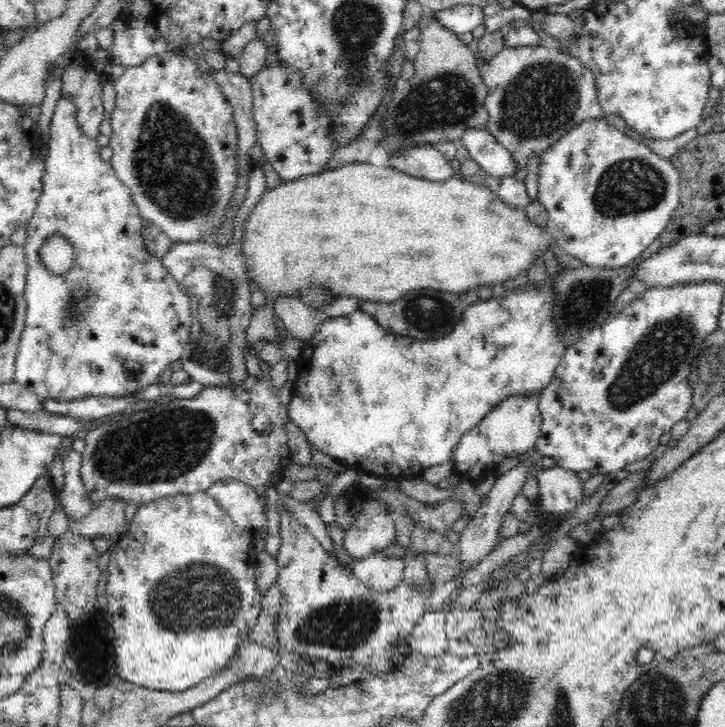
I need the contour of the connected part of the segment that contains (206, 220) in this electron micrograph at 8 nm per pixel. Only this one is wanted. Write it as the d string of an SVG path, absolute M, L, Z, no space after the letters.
M172 51L152 54L145 58L136 66L127 66L124 73L115 80L114 88L116 91L115 104L110 112L110 128L112 134L108 137L108 146L112 149L112 159L109 161L112 169L116 171L116 177L124 186L130 189L132 201L140 210L144 220L148 220L149 224L154 224L164 231L174 242L187 243L197 241L200 237L214 237L216 227L226 211L234 187L236 186L236 146L238 143L237 126L233 121L233 110L231 104L226 100L222 91L218 88L217 82L214 82L206 75L206 71L202 71L196 63L188 59L175 55Z

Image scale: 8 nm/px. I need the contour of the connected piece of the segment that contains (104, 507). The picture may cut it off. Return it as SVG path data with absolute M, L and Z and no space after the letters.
M104 497L95 504L86 518L69 521L68 530L84 538L108 535L112 542L116 542L127 529L128 521L124 517L126 506L126 501L122 498Z

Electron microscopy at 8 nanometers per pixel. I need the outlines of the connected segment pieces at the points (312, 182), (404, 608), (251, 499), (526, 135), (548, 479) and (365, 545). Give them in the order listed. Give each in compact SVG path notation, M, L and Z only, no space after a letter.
M368 162L346 164L334 170L327 169L316 174L306 174L294 180L282 181L272 188L266 187L258 204L248 212L248 216L243 220L241 229L240 254L243 265L246 266L246 279L262 292L268 302L276 302L278 298L286 298L286 296L300 297L306 290L330 290L331 294L336 297L386 303L394 302L408 290L416 290L416 288L464 292L472 288L474 284L488 284L488 282L494 284L494 282L504 282L508 278L514 278L520 270L530 268L530 262L538 254L550 248L550 244L554 244L547 233L546 226L540 227L528 220L525 211L510 209L504 205L504 201L500 201L500 198L496 197L496 194L486 185L478 186L459 177L448 178L444 182L428 181L394 171L391 167L373 166Z
M288 507L279 512L279 522L278 522L278 536L280 537L280 547L277 553L276 562L278 569L278 578L277 583L278 587L282 591L282 600L281 607L279 610L279 622L278 626L278 634L277 636L280 638L280 643L290 652L294 654L299 654L303 657L304 660L314 657L321 657L326 659L332 663L332 670L340 670L344 667L352 666L355 664L366 664L367 670L377 670L380 674L389 673L390 671L394 671L398 666L404 662L404 658L408 653L408 642L409 636L412 630L415 628L415 625L419 623L420 618L424 616L424 597L426 594L431 594L431 588L434 587L429 582L426 582L420 590L415 590L413 586L409 586L405 582L400 582L394 590L390 590L390 592L376 592L371 588L366 588L358 578L356 578L352 569L348 566L347 571L340 571L338 567L336 567L336 561L319 545L319 542L308 532L306 525L304 523L298 521L296 515L294 515L294 511L290 511Z
M220 480L206 491L240 528L260 534L260 528L266 526L264 497L259 496L251 486L236 480Z
M545 44L504 47L494 58L480 66L479 75L488 88L488 94L483 102L484 108L488 111L488 118L483 128L508 151L508 155L514 161L512 179L520 183L527 180L528 161L531 158L540 156L544 150L548 150L548 146L552 146L556 139L568 134L568 130L581 120L604 115L604 109L598 99L596 77L588 65L574 55L557 51L555 48L550 49Z
M556 465L536 472L537 505L543 518L560 521L584 500L583 483L577 473Z
M368 501L368 506L362 508L360 512L360 518L352 524L350 530L346 530L342 539L342 548L346 550L346 554L353 558L353 560L364 560L368 556L372 555L391 544L395 539L394 532L394 518L396 514L392 512L390 515L381 511L378 507L378 503L375 501Z

